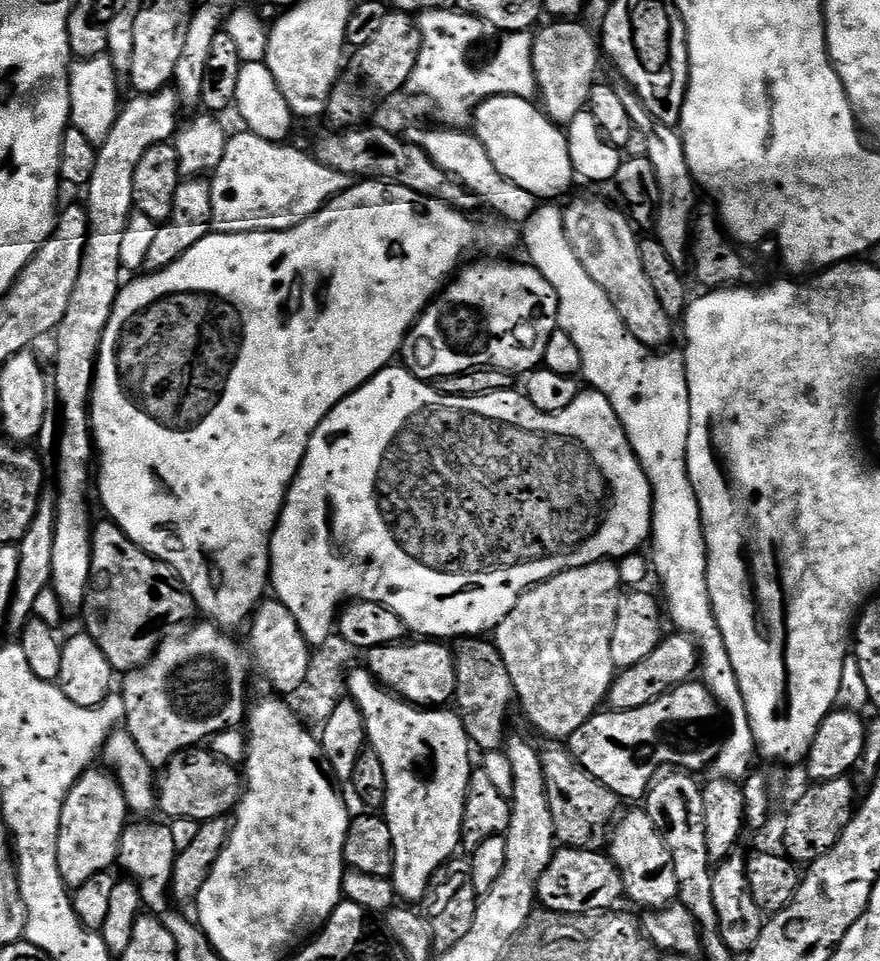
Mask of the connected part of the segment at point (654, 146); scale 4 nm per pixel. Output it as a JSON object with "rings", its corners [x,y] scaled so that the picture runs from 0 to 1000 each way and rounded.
{"rings":[[[701,82],[695,87],[695,93],[698,98],[702,98],[710,114],[716,119],[723,136],[734,143],[736,168],[739,173],[743,173],[743,182],[748,185],[743,248],[752,256],[752,260],[757,260],[761,273],[766,273],[768,279],[776,280],[780,275],[780,255],[783,253],[784,238],[789,233],[786,215],[791,212],[791,200],[793,201],[793,193],[786,185],[786,178],[780,164],[777,145],[768,133],[757,131],[751,125],[743,123],[739,114],[734,114],[730,102],[725,102],[725,98],[711,84]]]}

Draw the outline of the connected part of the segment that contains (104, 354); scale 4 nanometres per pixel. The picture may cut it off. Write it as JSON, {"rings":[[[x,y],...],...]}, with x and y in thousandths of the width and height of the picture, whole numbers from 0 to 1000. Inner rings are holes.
{"rings":[[[409,187],[397,194],[393,199],[376,205],[368,215],[363,216],[355,226],[348,227],[339,235],[327,238],[326,241],[250,242],[242,240],[234,248],[230,248],[230,252],[216,256],[216,260],[211,260],[211,264],[207,264],[207,268],[202,268],[202,273],[189,277],[183,283],[159,285],[164,287],[148,292],[147,296],[144,292],[138,299],[134,306],[134,314],[130,314],[127,319],[125,335],[120,335],[120,348],[116,348],[114,367],[109,374],[109,398],[105,402],[105,418],[102,421],[107,466],[111,471],[111,512],[114,508],[114,520],[118,523],[119,531],[123,532],[119,533],[122,540],[133,545],[161,573],[168,574],[173,579],[178,579],[205,598],[207,606],[216,614],[224,634],[228,638],[233,637],[236,640],[233,642],[240,648],[248,649],[256,656],[265,656],[264,653],[270,652],[272,649],[281,650],[293,630],[301,623],[302,617],[307,612],[307,596],[309,593],[309,553],[318,541],[318,533],[323,530],[323,519],[327,513],[328,506],[332,505],[332,498],[336,496],[339,489],[343,485],[343,477],[348,472],[348,464],[352,460],[357,447],[361,447],[366,435],[370,435],[370,431],[375,431],[375,427],[380,427],[380,422],[384,422],[384,418],[389,418],[398,410],[402,410],[402,406],[407,406],[417,395],[425,393],[434,384],[442,382],[449,376],[445,375],[449,370],[451,374],[456,369],[459,353],[464,351],[465,343],[472,339],[473,333],[486,320],[488,316],[499,308],[500,301],[509,294],[511,289],[517,288],[520,280],[528,274],[527,266],[534,265],[536,261],[545,262],[541,264],[577,264],[577,261],[585,254],[588,257],[589,241],[583,234],[568,227],[540,229],[541,227],[540,224],[522,221],[519,216],[507,214],[500,208],[481,204],[470,198],[461,198],[461,194],[438,191],[434,187]]]}

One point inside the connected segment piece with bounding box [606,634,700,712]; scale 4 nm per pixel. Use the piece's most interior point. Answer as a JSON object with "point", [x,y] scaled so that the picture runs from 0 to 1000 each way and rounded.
{"point":[764,690]}

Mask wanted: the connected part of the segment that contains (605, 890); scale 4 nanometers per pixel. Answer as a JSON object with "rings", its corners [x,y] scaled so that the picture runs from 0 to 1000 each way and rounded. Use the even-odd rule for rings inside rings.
{"rings":[[[638,881],[627,891],[625,901],[618,906],[614,920],[609,924],[609,935],[622,948],[634,949],[644,955],[648,953],[672,953],[678,949],[689,949],[701,944],[709,932],[709,916],[705,905],[695,896],[694,890],[685,886],[672,887],[660,882]]]}

